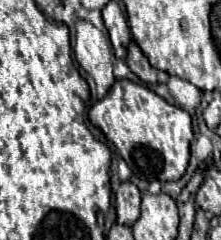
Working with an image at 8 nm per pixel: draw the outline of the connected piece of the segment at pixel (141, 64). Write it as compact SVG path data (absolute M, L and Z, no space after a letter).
M135 42L129 44L125 62L127 62L127 66L131 68L131 72L135 72L143 82L149 82L149 84L157 82L157 68L153 68L153 66L149 64L147 56L141 52L141 48L139 48Z

